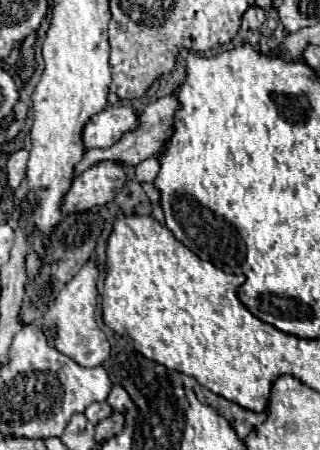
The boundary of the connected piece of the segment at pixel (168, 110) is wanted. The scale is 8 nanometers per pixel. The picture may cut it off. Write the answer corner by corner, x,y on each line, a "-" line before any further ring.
168,94
164,98
158,98
156,102
150,102
144,112
140,114
140,128
132,130
128,134
124,134
122,140
118,140
112,148
108,150
86,150
82,162
76,166
76,174
82,174
84,170
88,170
90,166
102,162
102,160
116,160
122,162
124,166
136,166
138,162
154,156
154,152
160,152
164,148
164,144
168,142
168,136
172,136
172,116
176,114
176,108
180,108
180,100
176,100
174,94

